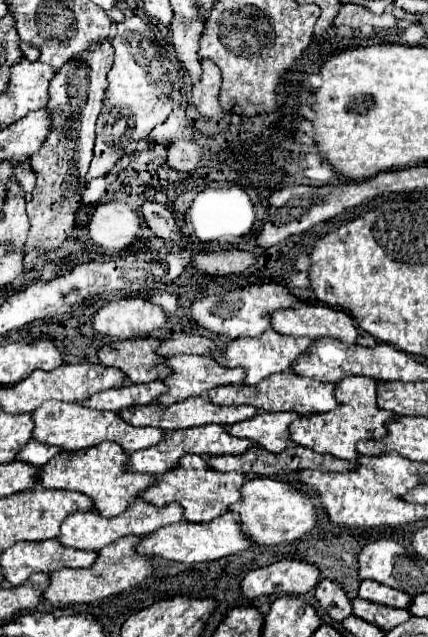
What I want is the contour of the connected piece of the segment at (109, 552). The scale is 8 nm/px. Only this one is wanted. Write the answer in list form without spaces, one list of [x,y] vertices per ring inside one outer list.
[[[130,535],[120,537],[118,541],[106,545],[106,549],[100,549],[98,559],[88,569],[58,569],[50,575],[50,585],[44,591],[44,599],[52,603],[54,607],[67,605],[91,604],[103,600],[104,597],[122,593],[132,589],[134,585],[142,583],[152,573],[152,563],[148,557],[142,557],[136,553],[136,545],[142,537]]]

